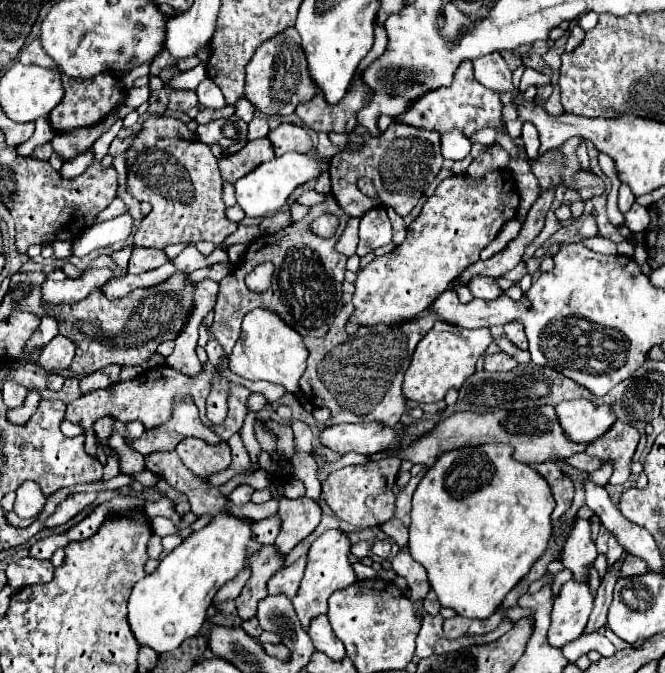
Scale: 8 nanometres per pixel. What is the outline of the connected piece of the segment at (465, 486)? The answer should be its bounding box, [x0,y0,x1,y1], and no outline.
[409,444,555,618]

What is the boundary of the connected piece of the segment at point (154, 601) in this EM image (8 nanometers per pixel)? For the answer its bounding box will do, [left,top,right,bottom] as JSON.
[129,514,251,654]

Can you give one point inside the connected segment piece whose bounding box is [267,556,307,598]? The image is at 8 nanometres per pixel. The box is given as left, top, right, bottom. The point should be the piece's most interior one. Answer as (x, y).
(286, 581)

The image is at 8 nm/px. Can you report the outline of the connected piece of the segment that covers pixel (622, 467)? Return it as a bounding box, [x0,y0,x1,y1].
[587,420,639,484]

